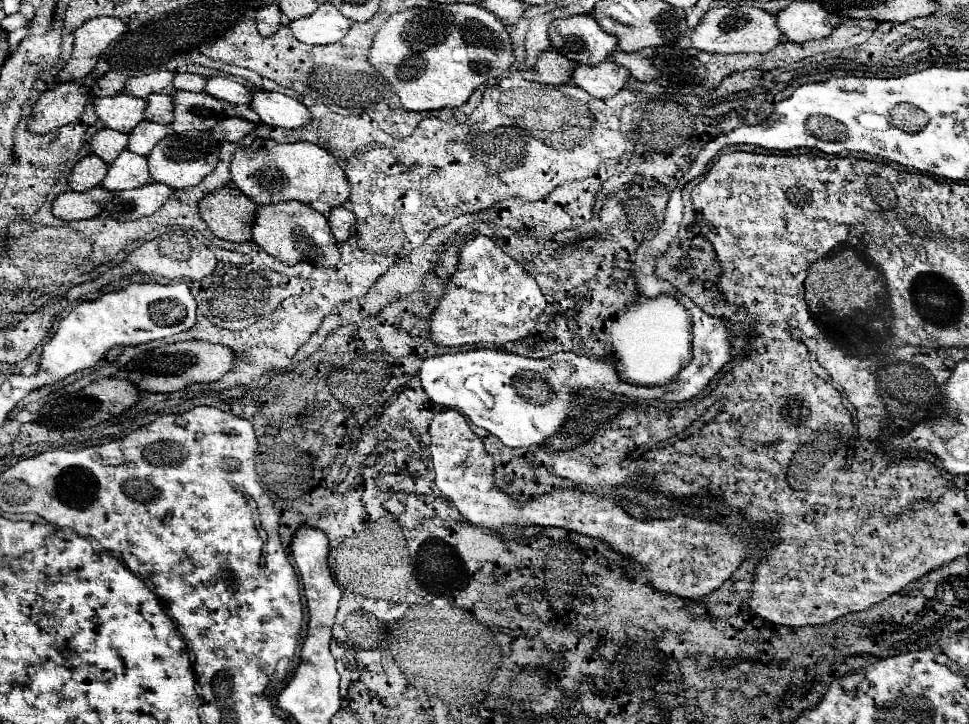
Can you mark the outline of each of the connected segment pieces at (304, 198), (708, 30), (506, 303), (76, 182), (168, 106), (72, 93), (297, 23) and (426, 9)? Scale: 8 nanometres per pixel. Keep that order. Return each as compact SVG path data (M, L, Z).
M256 138L256 142L250 148L238 150L234 154L230 170L232 170L232 182L236 184L236 188L242 194L246 194L250 200L254 200L256 204L278 204L278 202L298 200L298 202L314 208L320 214L328 214L334 206L342 206L350 196L350 184L346 180L344 170L336 164L334 156L328 150L318 148L316 144L310 144L310 142L278 144L274 140Z
M738 6L738 8L714 8L708 10L702 18L702 24L692 32L692 46L704 52L718 54L736 54L736 52L772 52L784 40L776 16L754 8L754 6Z
M476 236L460 250L458 270L446 284L440 306L430 318L432 342L442 346L500 346L504 342L522 340L534 332L538 316L544 312L544 308L546 298L540 292L536 280L488 236Z
M90 154L74 166L74 170L68 178L68 184L74 192L86 192L86 190L98 186L104 180L106 172L108 172L108 164L102 162L102 158L98 158L96 154Z
M150 94L146 98L146 114L144 118L150 122L160 122L160 124L172 124L174 122L174 110L172 110L172 96L166 94Z
M64 82L54 86L40 96L34 106L28 130L34 134L46 134L54 128L74 122L90 98L90 88L86 82Z
M322 4L314 14L290 22L292 34L304 44L336 44L350 30L350 20L332 4Z
M436 2L392 14L374 36L368 60L392 84L406 110L462 106L480 84L502 76L516 62L510 34L496 14L478 4Z

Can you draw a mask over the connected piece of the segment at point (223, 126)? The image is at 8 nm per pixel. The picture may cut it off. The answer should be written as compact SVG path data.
M224 118L214 130L212 136L218 142L240 142L246 134L252 134L256 124L248 122L246 118Z

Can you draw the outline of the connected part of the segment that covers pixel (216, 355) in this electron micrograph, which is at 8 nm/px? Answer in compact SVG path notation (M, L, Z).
M186 340L176 344L166 344L162 348L154 348L154 352L146 352L138 356L124 368L124 378L140 386L144 392L176 392L184 390L196 382L216 382L226 372L232 370L234 350L224 344L214 344L206 340Z

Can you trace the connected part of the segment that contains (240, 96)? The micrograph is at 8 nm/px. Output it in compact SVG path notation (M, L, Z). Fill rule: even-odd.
M222 76L208 78L206 92L210 96L226 100L226 102L230 102L234 106L250 106L250 102L252 102L252 92L246 86L238 84L236 80L222 78Z

